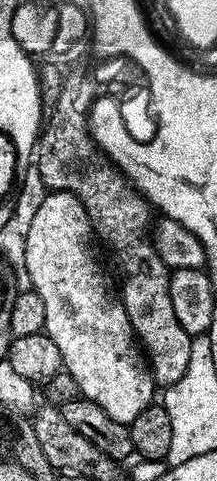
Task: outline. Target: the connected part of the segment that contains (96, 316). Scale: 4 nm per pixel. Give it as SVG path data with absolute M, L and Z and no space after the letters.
M49 191L42 205L35 211L26 235L24 269L32 290L43 297L43 305L47 308L44 334L49 335L55 345L59 345L64 370L75 377L84 398L98 403L108 415L115 417L115 421L128 425L154 402L153 372L149 370L148 362L133 333L127 309L122 305L118 292L109 288L109 279L93 252L92 243L95 243L93 227L89 224L79 197L66 191Z

